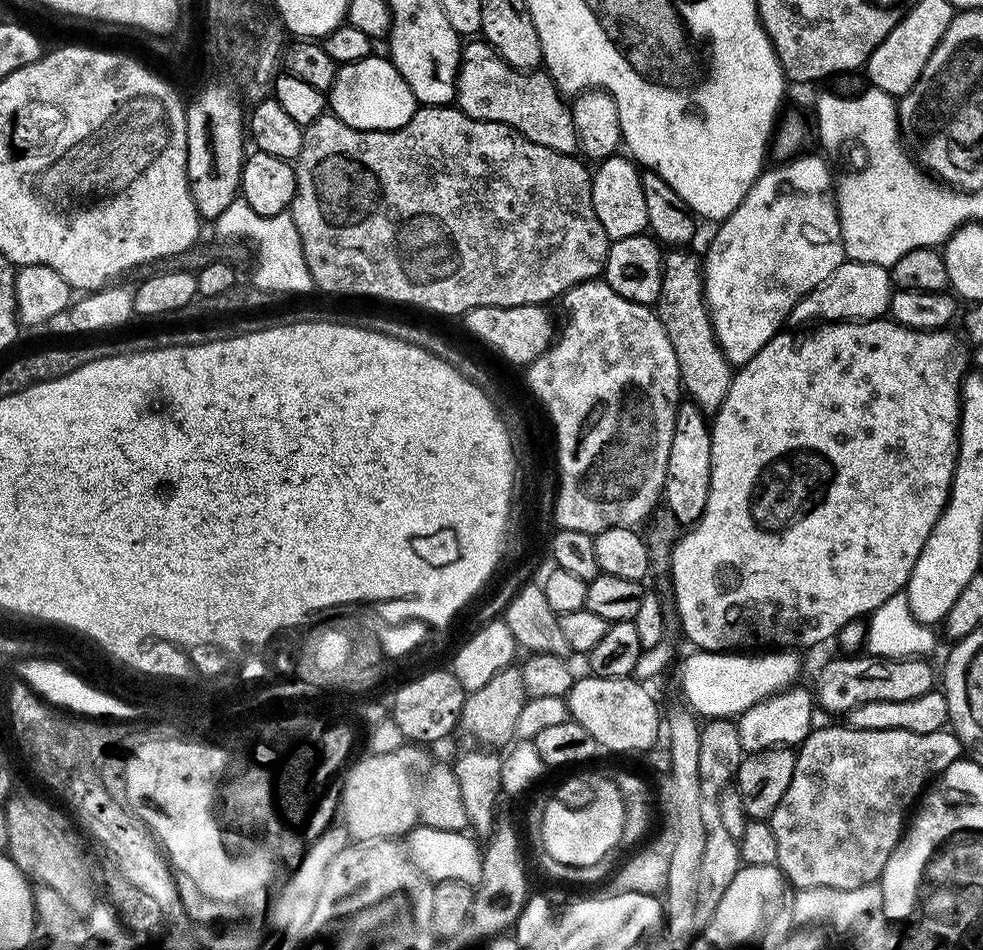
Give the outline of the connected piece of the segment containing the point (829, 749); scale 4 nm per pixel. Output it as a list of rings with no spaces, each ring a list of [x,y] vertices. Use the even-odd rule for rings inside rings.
[[[843,723],[840,724],[832,724],[829,728],[813,727],[806,739],[798,745],[798,751],[795,753],[796,768],[793,770],[793,780],[790,782],[789,789],[786,790],[781,804],[770,815],[774,836],[778,838],[778,858],[776,859],[776,864],[797,889],[841,888],[851,892],[875,885],[880,877],[884,875],[886,862],[890,862],[890,854],[894,854],[894,850],[900,844],[901,836],[906,831],[906,821],[909,819],[914,805],[921,799],[922,793],[929,787],[930,781],[939,776],[940,773],[945,772],[954,761],[961,759],[962,756],[960,740],[956,737],[955,732],[951,730],[941,730],[939,732],[931,732],[930,734],[914,734],[910,730],[898,730],[897,728],[886,728],[883,726],[877,726],[877,728],[871,728],[871,726],[849,728]]]

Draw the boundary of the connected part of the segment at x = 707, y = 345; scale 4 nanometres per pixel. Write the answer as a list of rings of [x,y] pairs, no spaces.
[[[672,250],[665,255],[662,290],[654,311],[670,338],[670,346],[674,346],[680,383],[687,399],[696,404],[701,412],[715,414],[730,390],[734,368],[724,357],[712,329],[712,320],[708,316],[701,257],[690,251],[692,250]]]

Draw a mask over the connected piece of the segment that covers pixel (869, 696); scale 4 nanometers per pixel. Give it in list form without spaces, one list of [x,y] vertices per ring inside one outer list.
[[[840,656],[820,668],[816,676],[814,700],[828,712],[846,714],[855,708],[867,709],[868,704],[893,704],[906,702],[910,698],[922,698],[922,694],[933,691],[938,684],[938,672],[924,658],[891,660],[885,656]]]

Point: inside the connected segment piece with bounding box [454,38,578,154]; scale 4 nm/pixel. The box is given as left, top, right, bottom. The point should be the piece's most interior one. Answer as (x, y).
(487, 88)

